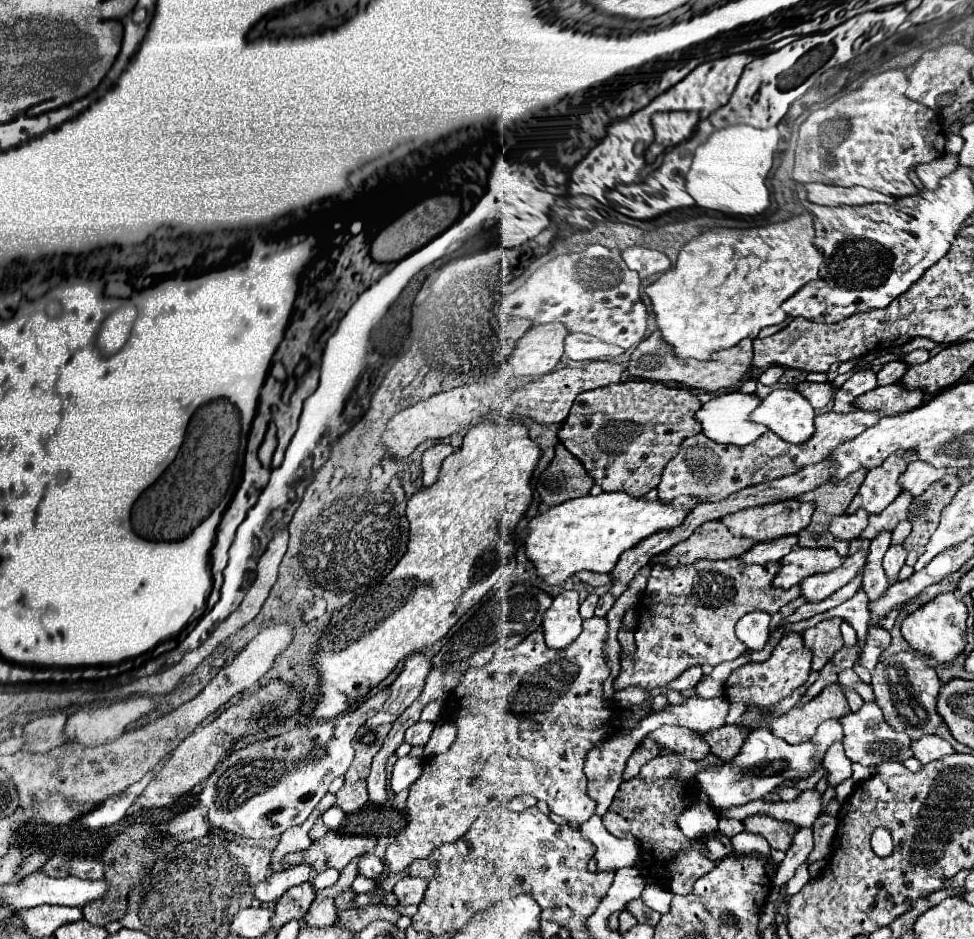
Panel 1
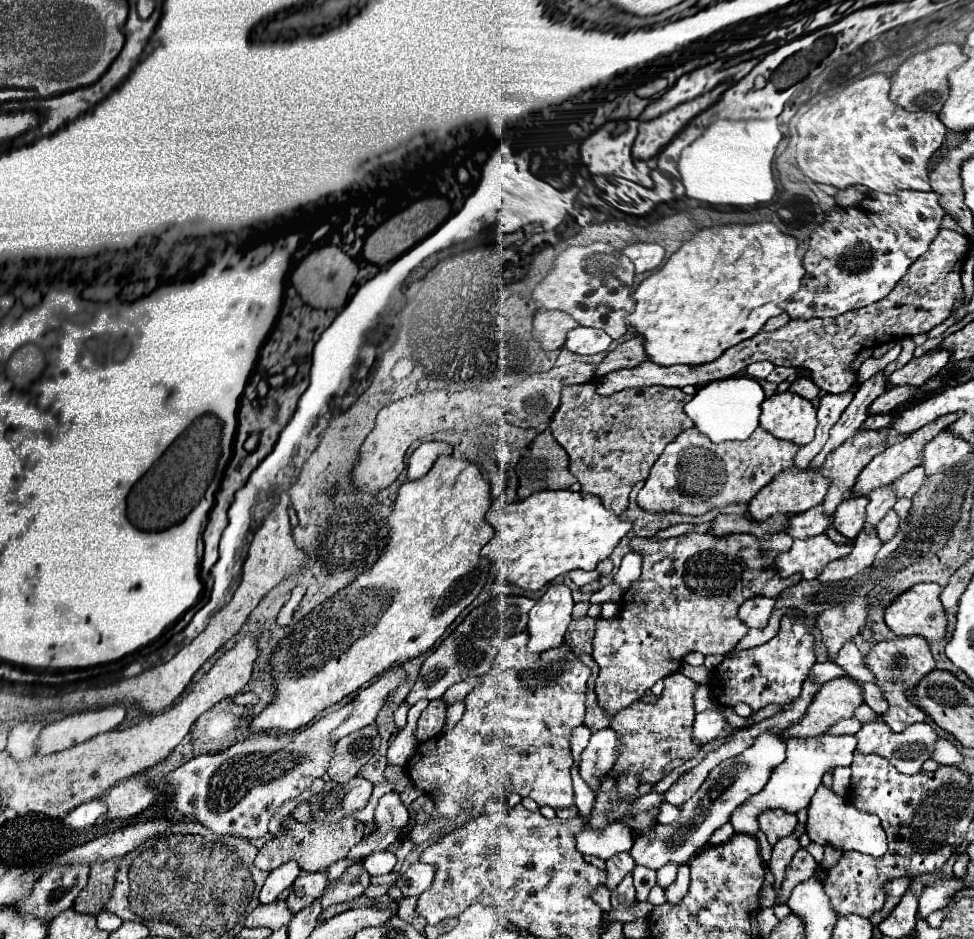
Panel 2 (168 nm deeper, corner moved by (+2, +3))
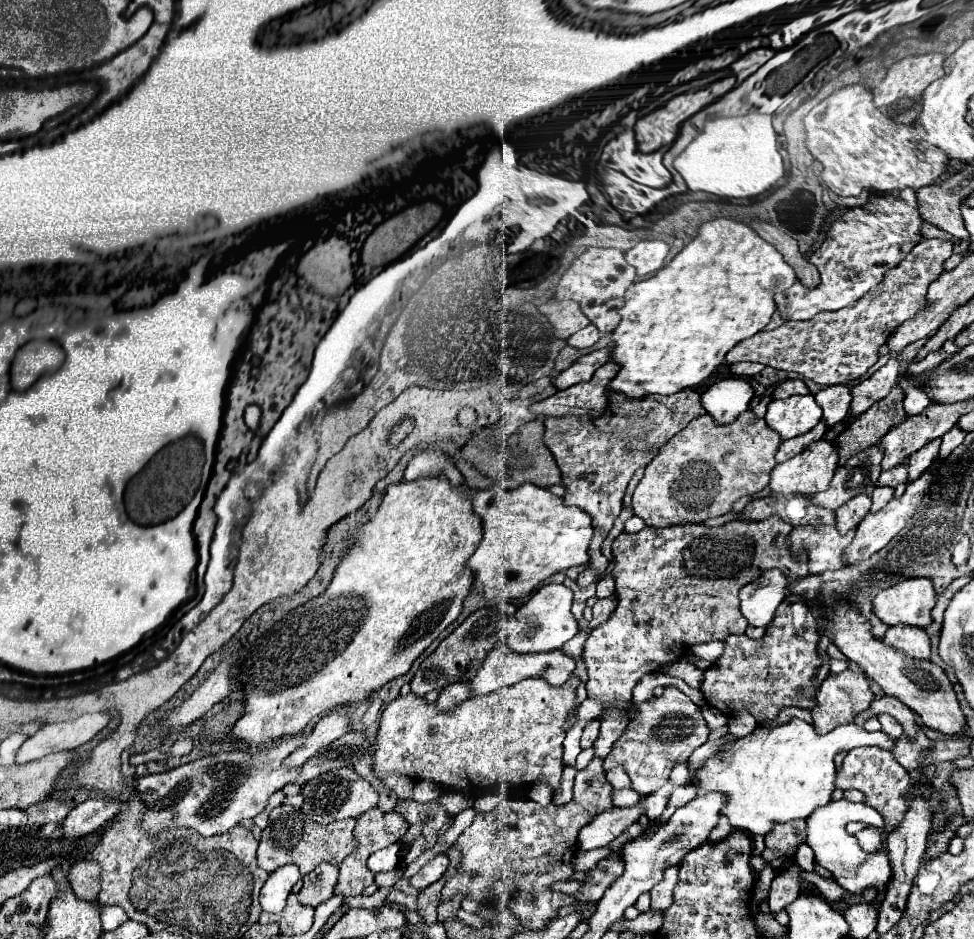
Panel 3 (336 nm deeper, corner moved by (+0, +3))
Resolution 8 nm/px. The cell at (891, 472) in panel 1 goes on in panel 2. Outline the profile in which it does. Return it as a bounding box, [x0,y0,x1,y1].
[854,414,958,496]

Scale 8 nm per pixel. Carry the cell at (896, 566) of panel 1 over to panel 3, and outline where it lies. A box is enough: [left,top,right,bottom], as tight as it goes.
[870,486,894,512]

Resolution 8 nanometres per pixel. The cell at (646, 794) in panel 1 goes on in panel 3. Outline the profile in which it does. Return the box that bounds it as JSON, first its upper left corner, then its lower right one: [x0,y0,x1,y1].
[650,866,679,910]

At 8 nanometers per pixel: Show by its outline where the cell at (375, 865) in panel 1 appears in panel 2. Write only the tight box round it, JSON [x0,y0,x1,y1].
[362,850,396,876]

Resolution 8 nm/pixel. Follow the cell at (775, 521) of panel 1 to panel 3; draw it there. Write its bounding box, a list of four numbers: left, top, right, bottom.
[770,440,838,496]

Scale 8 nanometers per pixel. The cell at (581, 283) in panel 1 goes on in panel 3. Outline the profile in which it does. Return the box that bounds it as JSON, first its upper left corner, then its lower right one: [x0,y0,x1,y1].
[556,248,636,334]

